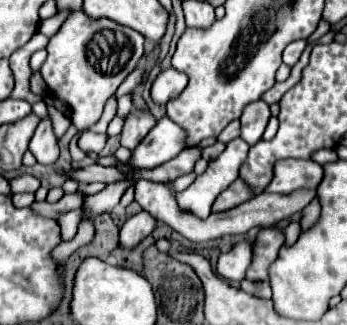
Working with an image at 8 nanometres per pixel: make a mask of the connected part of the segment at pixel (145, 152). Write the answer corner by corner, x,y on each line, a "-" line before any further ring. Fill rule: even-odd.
168,116
158,120
150,134
136,146
130,158
132,168
154,168
160,166
186,148
186,132
178,128

